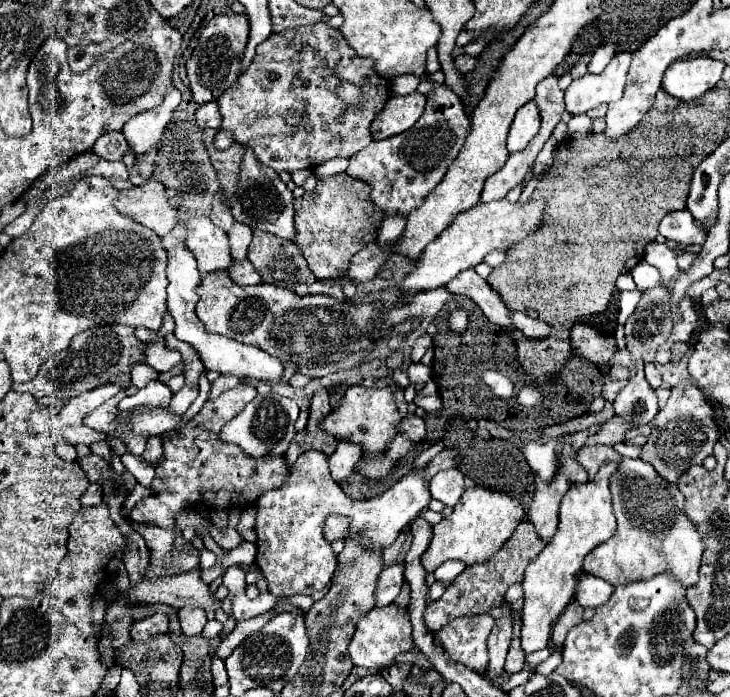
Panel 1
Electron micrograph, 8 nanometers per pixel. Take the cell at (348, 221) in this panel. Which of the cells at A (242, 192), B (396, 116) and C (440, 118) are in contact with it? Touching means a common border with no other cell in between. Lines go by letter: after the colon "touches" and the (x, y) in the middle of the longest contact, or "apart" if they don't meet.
A: touches (293, 218)
B: apart
C: touches (369, 187)

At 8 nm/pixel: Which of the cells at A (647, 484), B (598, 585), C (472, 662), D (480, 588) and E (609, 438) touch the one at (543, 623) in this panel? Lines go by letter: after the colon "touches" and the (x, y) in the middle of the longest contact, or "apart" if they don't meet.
A: touches (612, 509)
B: touches (575, 584)
C: apart
D: touches (532, 561)
E: apart

